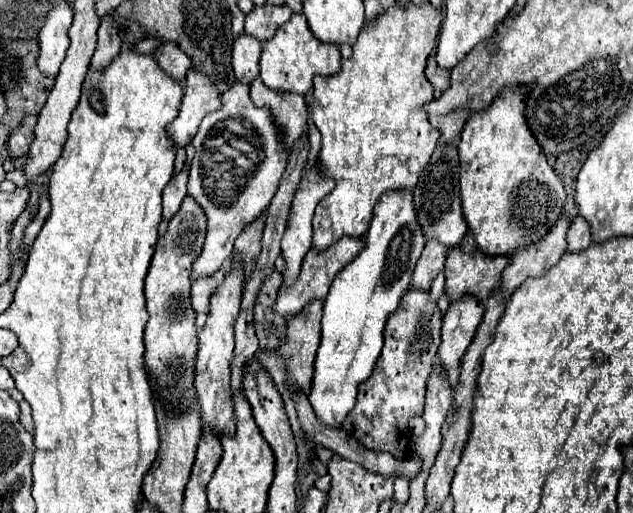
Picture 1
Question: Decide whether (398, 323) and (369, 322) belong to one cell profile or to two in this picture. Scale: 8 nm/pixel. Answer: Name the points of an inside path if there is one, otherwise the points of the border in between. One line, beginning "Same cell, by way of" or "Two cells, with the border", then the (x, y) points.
Two cells, with the border (369, 377), (383, 349), (383, 334), (389, 314), (397, 310), (401, 298), (405, 295), (405, 292), (410, 290), (410, 287)

